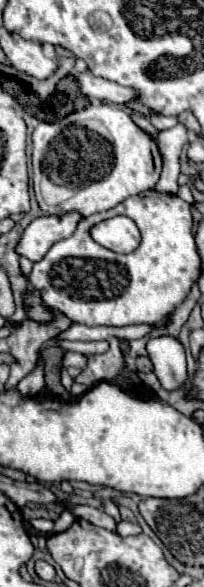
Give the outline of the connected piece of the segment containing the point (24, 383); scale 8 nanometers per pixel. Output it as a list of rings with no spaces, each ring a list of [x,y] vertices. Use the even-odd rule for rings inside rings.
[[[39,361],[39,367],[37,367],[33,373],[29,373],[27,377],[21,379],[19,385],[17,385],[17,389],[19,389],[23,395],[35,395],[35,393],[39,393],[43,387],[45,387],[45,379],[43,379],[43,363]]]

